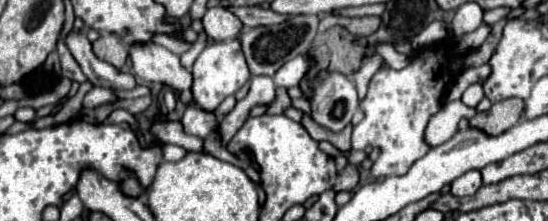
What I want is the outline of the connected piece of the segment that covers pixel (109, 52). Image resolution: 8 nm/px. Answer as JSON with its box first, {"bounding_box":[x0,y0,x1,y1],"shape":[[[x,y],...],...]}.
{"bounding_box":[92,34,128,70],"shape":[[[102,34],[102,38],[98,38],[92,46],[94,54],[104,62],[110,62],[116,70],[120,70],[128,60],[128,48],[120,40],[116,42],[116,38],[110,34]]]}

